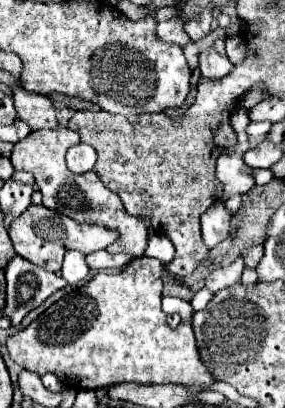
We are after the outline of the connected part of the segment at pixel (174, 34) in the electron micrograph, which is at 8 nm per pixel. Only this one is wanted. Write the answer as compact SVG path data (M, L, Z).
M172 17L172 19L168 19L168 21L162 21L160 25L158 25L158 37L162 39L162 41L166 41L166 43L176 43L176 45L180 45L180 47L184 47L188 41L190 41L190 37L186 37L186 31L184 31L184 21L182 19L178 19L178 17Z

